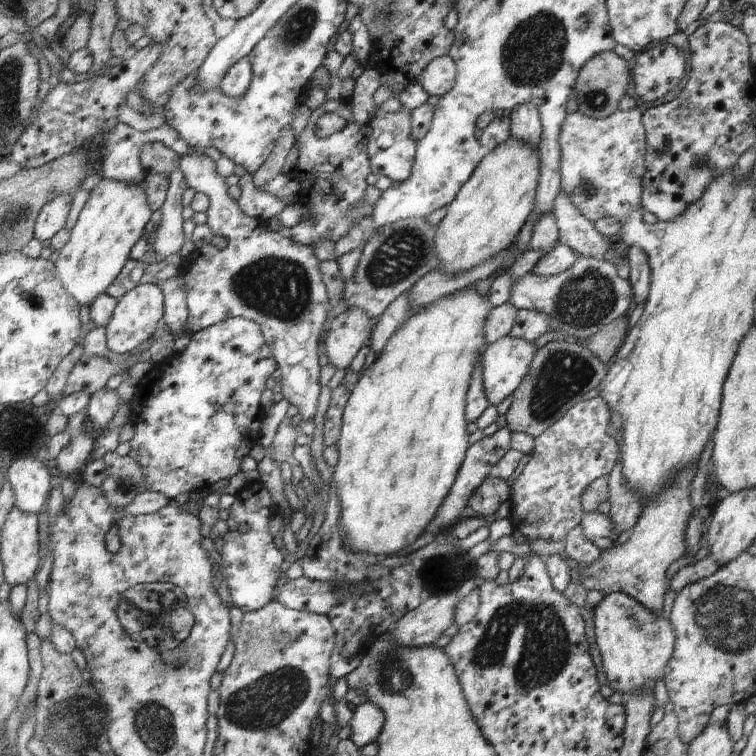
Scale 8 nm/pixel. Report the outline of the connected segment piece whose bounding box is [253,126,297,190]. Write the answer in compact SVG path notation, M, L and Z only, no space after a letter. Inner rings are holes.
M289 126L287 130L283 130L283 138L279 140L279 144L277 144L275 152L271 154L271 158L267 160L267 164L253 176L253 182L259 190L265 188L269 182L273 182L277 176L281 176L281 168L283 168L285 158L289 156L289 150L293 146L297 146L297 142L295 142L295 132Z

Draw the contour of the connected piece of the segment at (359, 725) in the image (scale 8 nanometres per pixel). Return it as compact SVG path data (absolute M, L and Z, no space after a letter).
M365 702L357 708L357 714L351 722L351 740L365 748L369 744L377 744L379 736L383 734L387 722L387 714L373 702Z

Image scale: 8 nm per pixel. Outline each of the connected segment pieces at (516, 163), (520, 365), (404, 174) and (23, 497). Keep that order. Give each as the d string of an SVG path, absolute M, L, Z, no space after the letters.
M507 138L495 150L487 152L467 186L459 192L455 202L447 206L447 216L437 226L437 250L443 260L441 268L447 274L465 274L483 266L501 250L513 246L519 228L531 212L533 196L541 178L539 150L517 138Z
M511 336L485 346L483 376L489 404L497 406L503 398L513 394L521 386L533 362L535 350L537 348L533 348L533 344Z
M401 108L399 112L393 114L379 114L371 122L371 144L369 144L369 158L373 164L373 174L379 176L389 176L393 182L405 182L413 176L415 170L415 160L419 152L419 142L413 136L413 110Z
M21 458L7 472L15 494L17 506L29 514L41 512L51 492L51 474L47 470L47 462L37 458Z

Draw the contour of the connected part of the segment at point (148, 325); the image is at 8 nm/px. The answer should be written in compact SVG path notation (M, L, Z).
M143 284L137 286L135 290L131 290L129 294L125 294L119 300L117 312L113 314L111 324L107 326L107 342L111 352L119 352L119 354L129 354L137 348L141 348L143 344L149 342L149 338L157 332L159 322L167 316L167 298L165 292L159 284Z

